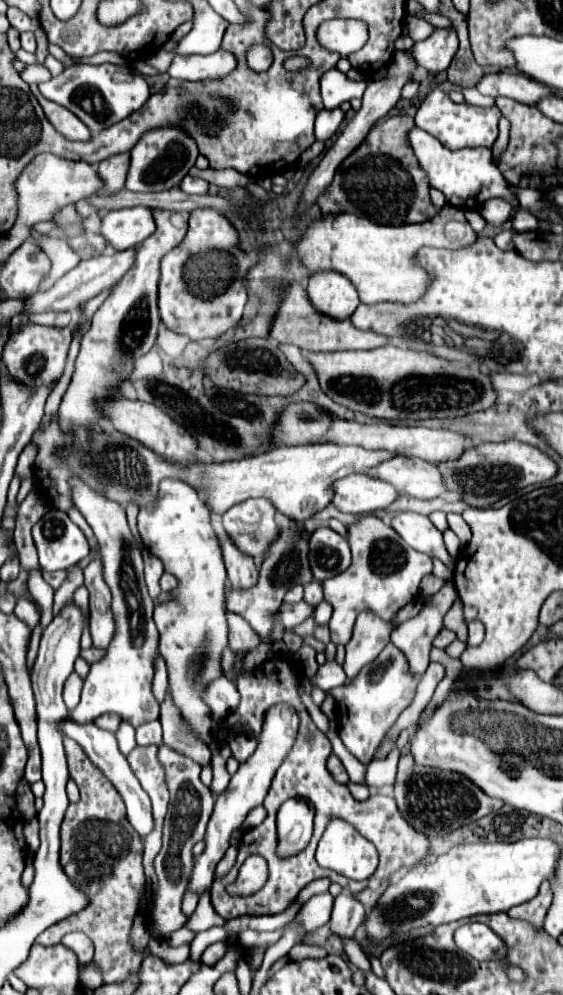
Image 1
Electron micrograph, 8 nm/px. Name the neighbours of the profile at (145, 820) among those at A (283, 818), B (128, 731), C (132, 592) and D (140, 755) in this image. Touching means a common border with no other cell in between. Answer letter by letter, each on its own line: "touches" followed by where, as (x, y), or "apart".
A: apart
B: touches (118, 746)
C: touches (77, 723)
D: touches (140, 784)

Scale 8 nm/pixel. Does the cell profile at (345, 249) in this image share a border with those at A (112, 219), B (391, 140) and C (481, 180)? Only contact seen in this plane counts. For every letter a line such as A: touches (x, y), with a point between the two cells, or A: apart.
A: apart
B: touches (375, 221)
C: touches (455, 206)

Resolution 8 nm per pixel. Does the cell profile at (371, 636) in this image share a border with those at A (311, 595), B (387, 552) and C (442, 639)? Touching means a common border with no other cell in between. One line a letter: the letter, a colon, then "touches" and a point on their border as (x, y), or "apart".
A: apart
B: touches (359, 616)
C: apart

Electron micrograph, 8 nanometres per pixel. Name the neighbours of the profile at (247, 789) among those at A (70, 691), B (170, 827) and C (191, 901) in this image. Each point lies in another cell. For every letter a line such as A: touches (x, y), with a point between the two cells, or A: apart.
A: apart
B: touches (209, 818)
C: touches (193, 891)

